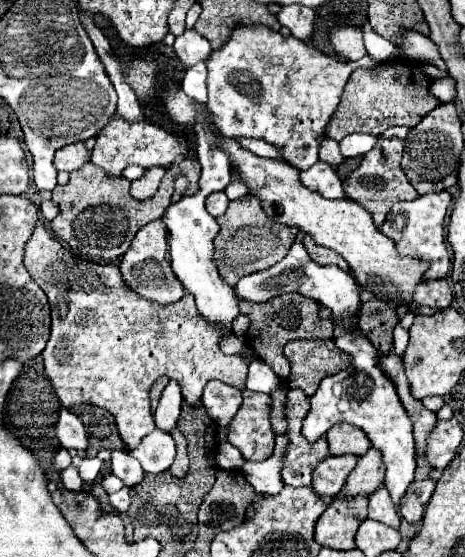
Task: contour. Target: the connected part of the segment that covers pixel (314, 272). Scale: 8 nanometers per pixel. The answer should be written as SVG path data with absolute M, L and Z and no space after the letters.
M298 238L292 244L292 248L284 260L280 260L272 268L252 272L252 274L240 278L238 284L234 286L234 290L236 290L238 298L244 298L248 302L258 302L258 304L268 302L276 296L280 296L282 292L300 292L302 296L308 296L308 298L320 302L322 306L326 306L332 312L332 316L334 316L333 340L340 350L344 350L344 352L348 352L348 356L352 356L352 368L332 374L320 382L320 388L310 398L312 408L304 420L302 436L308 442L314 442L320 436L324 436L328 432L328 428L332 428L338 422L348 422L348 424L362 428L366 432L366 436L370 438L372 446L382 452L384 466L386 466L384 486L388 488L392 502L398 506L400 498L408 490L410 482L414 480L414 470L416 470L416 460L414 460L416 448L414 448L414 438L412 438L412 422L410 422L410 416L406 414L404 406L400 404L396 386L388 380L388 376L384 376L384 370L380 368L382 354L368 342L368 338L364 338L358 332L356 310L360 310L362 300L358 298L358 292L354 290L356 286L358 284L350 272L344 272L336 266L316 264L304 250L302 238Z

